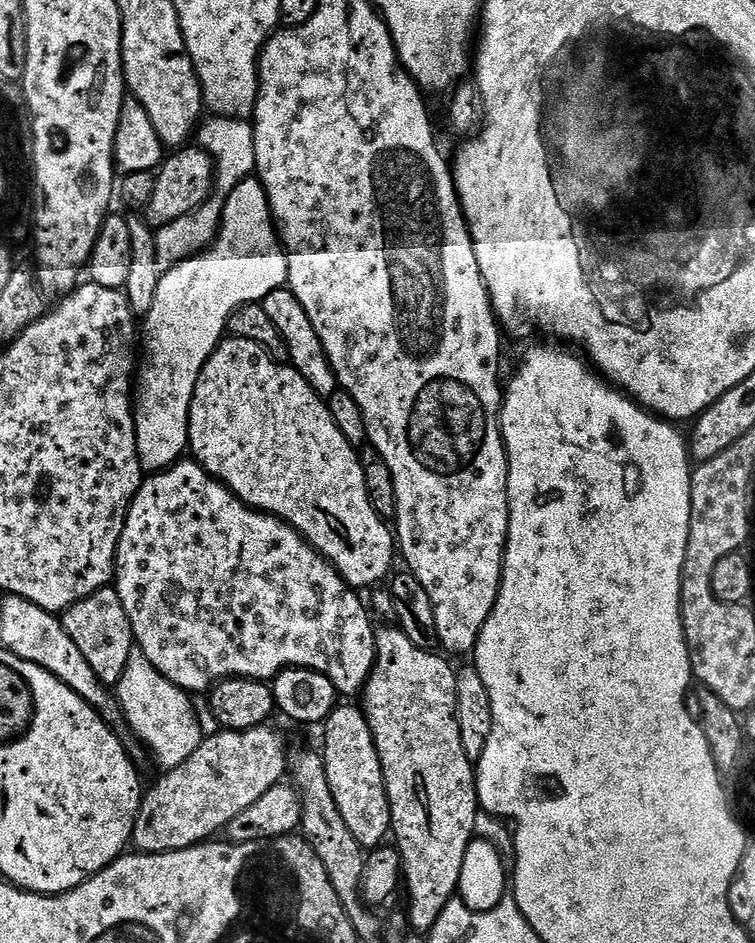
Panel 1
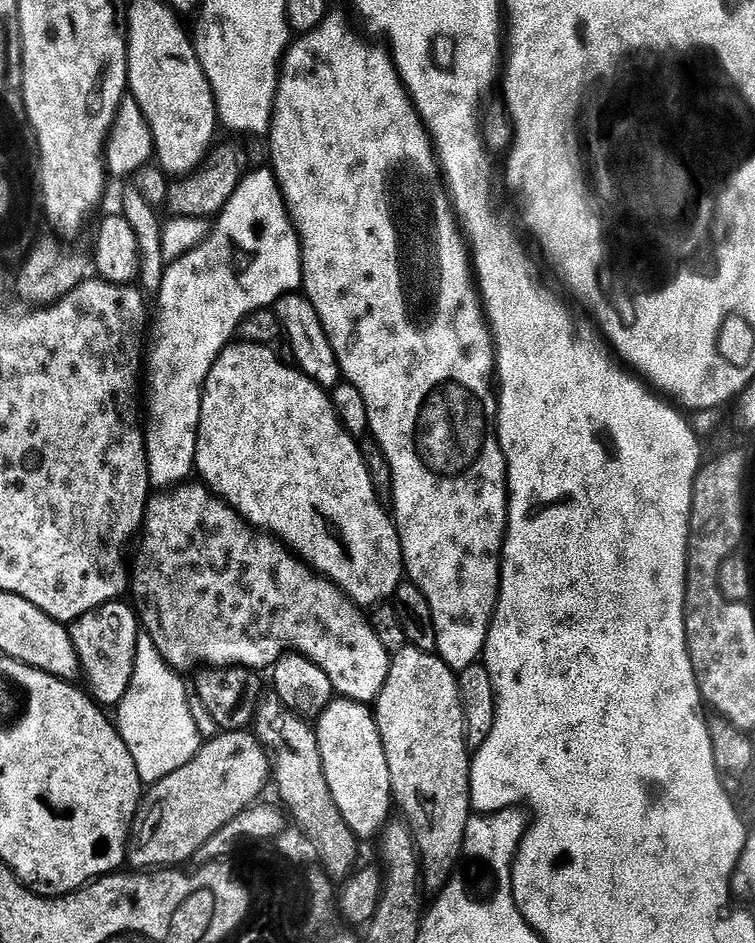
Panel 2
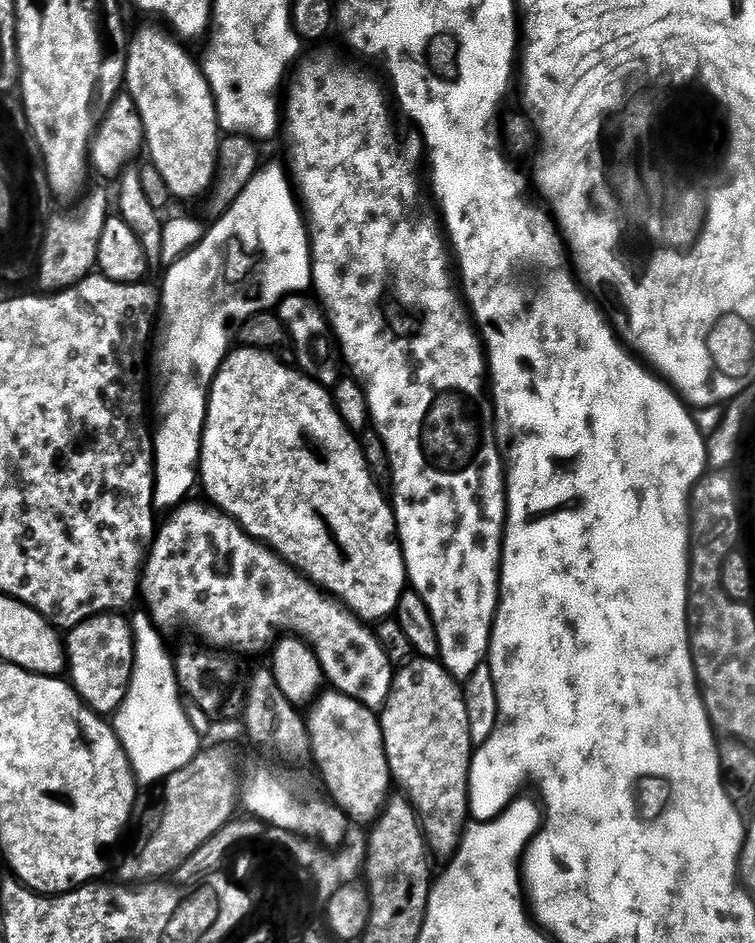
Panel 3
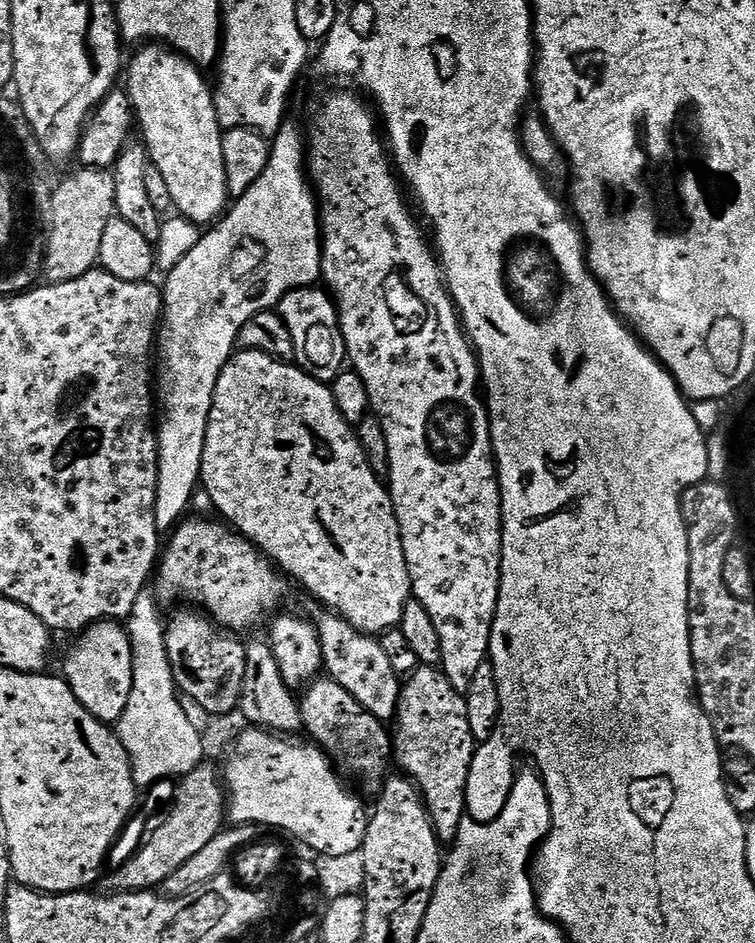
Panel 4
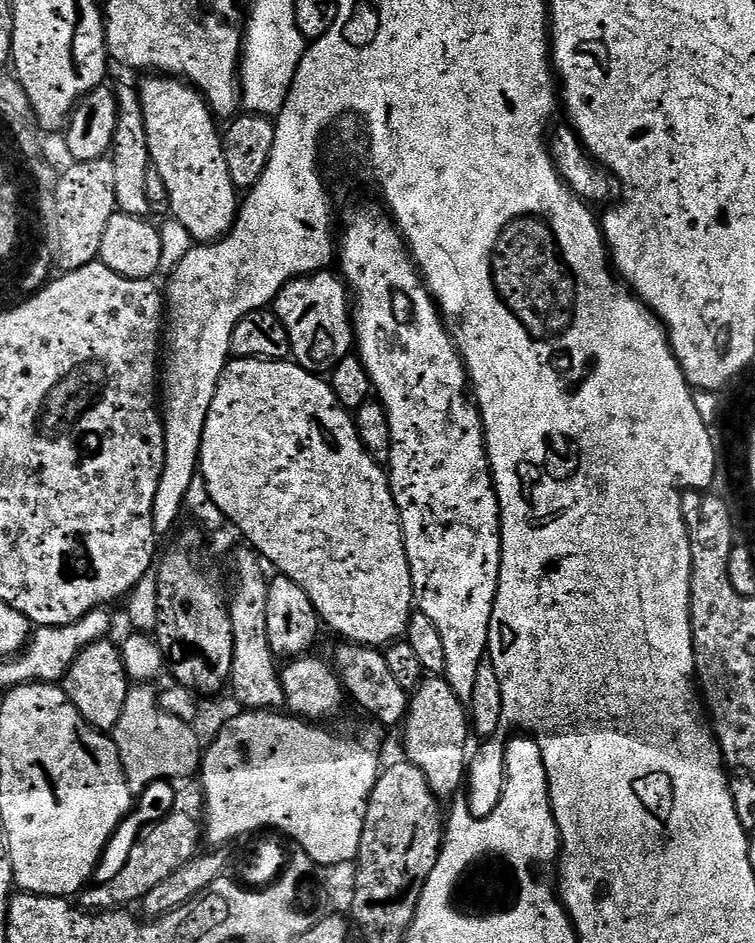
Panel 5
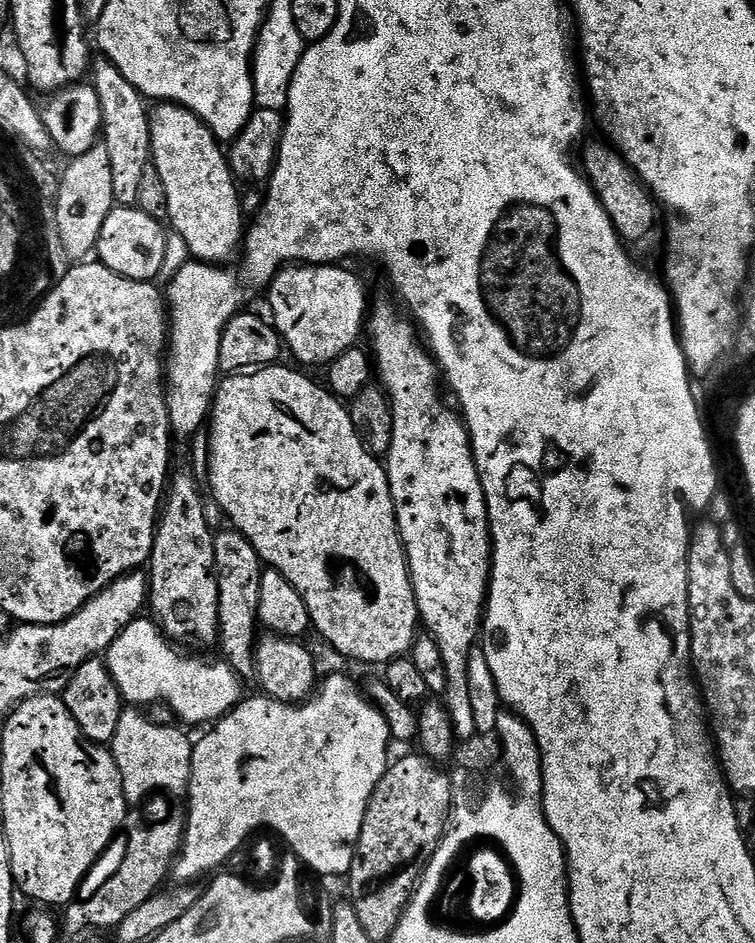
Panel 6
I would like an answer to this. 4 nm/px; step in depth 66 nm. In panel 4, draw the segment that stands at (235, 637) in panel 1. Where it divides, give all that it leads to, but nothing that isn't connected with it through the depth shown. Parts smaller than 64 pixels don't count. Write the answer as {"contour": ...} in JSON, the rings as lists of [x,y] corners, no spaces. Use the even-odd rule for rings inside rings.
{"contour":[[[181,519],[171,529],[166,543],[158,556],[158,563],[154,568],[154,596],[161,605],[176,604],[185,600],[185,605],[195,606],[201,613],[206,614],[213,624],[232,634],[240,634],[247,628],[252,628],[256,620],[263,618],[267,612],[275,613],[280,599],[284,596],[285,577],[279,568],[252,543],[245,540],[239,532],[233,530],[227,523],[215,524],[212,520]],[[331,610],[321,611],[321,616],[314,620],[316,633],[320,637],[320,649],[324,655],[323,671],[336,683],[342,686],[342,690],[350,693],[363,708],[370,714],[374,714],[381,722],[391,721],[396,714],[396,704],[400,700],[401,681],[394,675],[390,666],[390,658],[386,658],[386,653],[382,651],[379,639],[371,635],[359,632],[350,622],[346,622],[342,617],[336,615]]]}

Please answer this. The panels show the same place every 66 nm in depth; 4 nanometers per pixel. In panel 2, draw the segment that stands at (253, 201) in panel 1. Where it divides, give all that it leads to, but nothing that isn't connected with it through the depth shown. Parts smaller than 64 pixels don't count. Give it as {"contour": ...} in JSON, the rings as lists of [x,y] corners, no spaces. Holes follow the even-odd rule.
{"contour":[[[267,167],[256,168],[241,179],[233,196],[215,217],[207,238],[164,269],[164,281],[158,297],[160,309],[154,312],[150,347],[146,352],[144,441],[148,451],[148,479],[157,489],[174,486],[191,477],[188,475],[193,475],[204,383],[220,352],[237,335],[241,322],[251,312],[272,308],[280,297],[297,291],[301,284],[300,240],[288,215],[288,205],[284,202],[280,185],[276,183],[276,175]]]}

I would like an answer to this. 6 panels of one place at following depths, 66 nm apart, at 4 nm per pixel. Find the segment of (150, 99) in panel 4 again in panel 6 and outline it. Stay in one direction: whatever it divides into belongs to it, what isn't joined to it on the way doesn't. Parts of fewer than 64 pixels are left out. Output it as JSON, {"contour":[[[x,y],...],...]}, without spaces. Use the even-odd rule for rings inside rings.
{"contour":[[[164,102],[159,105],[160,108],[151,113],[150,119],[152,121],[152,159],[151,163],[158,170],[158,174],[162,174],[162,182],[166,186],[166,198],[168,199],[168,215],[167,219],[172,220],[174,227],[175,235],[180,236],[186,242],[189,253],[197,261],[207,262],[213,266],[223,265],[225,262],[223,260],[228,260],[236,252],[236,247],[241,247],[242,237],[246,232],[246,223],[240,217],[240,200],[236,197],[236,184],[237,181],[234,179],[232,169],[229,168],[229,157],[226,155],[226,152],[220,148],[222,147],[221,141],[217,140],[215,136],[212,135],[211,130],[207,128],[203,122],[198,119],[197,116],[193,114],[188,108],[182,108],[179,104],[173,104],[171,102]]]}

